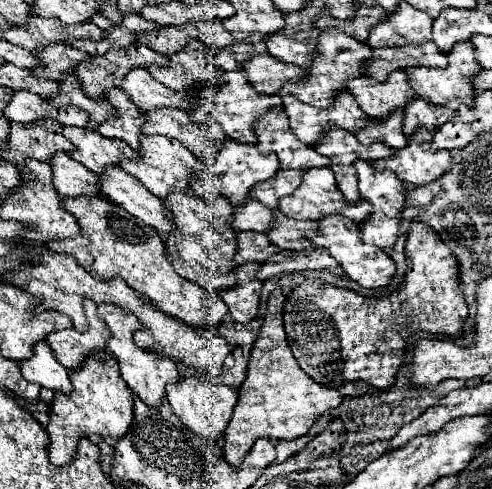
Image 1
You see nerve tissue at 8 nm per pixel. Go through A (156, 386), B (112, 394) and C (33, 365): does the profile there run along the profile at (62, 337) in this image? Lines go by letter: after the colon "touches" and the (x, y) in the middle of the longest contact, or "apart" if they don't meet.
A: touches (106, 326)
B: touches (87, 358)
C: touches (56, 357)

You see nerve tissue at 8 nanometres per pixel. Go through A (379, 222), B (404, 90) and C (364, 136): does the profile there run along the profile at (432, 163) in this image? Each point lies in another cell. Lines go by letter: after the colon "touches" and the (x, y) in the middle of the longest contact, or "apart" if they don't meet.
A: touches (391, 171)
B: apart
C: touches (404, 145)

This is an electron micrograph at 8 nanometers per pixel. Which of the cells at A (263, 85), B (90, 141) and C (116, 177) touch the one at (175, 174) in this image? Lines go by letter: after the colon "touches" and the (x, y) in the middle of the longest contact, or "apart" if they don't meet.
A: apart
B: touches (131, 159)
C: touches (141, 183)

